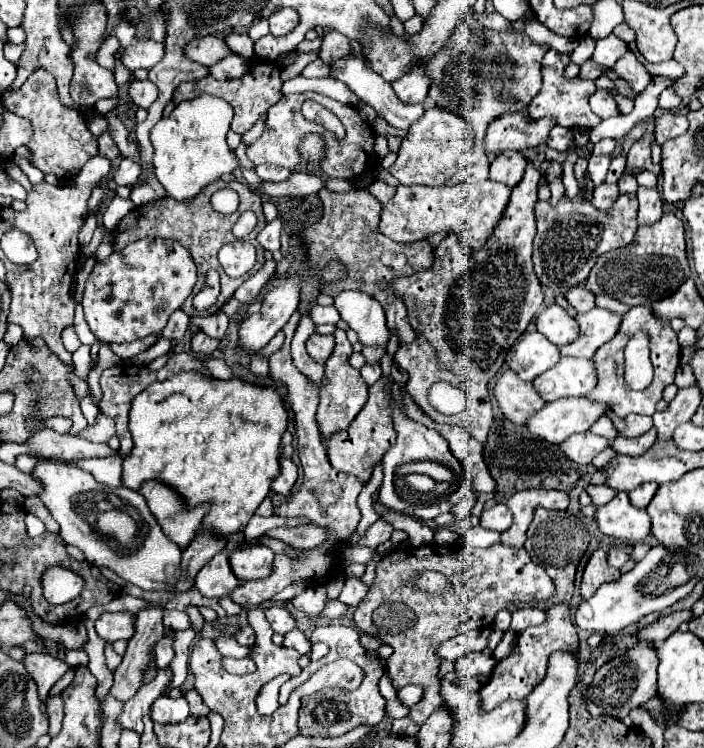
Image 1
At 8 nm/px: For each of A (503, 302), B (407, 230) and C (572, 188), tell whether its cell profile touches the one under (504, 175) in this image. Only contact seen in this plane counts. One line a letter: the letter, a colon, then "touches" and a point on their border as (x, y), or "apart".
A: touches (522, 175)
B: touches (500, 183)
C: apart

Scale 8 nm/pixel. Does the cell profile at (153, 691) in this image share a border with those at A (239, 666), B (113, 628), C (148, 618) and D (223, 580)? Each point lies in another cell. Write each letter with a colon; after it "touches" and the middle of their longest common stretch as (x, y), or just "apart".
A: apart
B: apart
C: touches (134, 694)
D: apart

